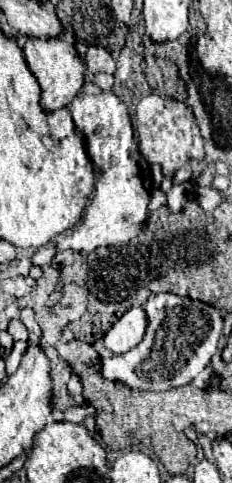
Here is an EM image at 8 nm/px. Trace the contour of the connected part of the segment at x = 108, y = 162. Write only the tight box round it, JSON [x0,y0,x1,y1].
[68,82,152,252]

